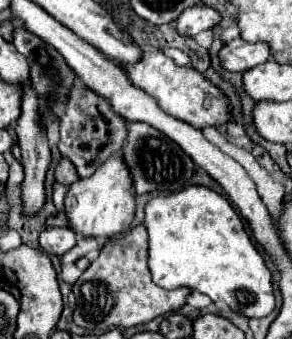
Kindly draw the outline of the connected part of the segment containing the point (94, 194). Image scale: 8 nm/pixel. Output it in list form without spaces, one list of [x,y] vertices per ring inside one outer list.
[[[113,154],[95,170],[95,174],[77,180],[65,198],[65,214],[77,234],[97,238],[127,232],[135,216],[135,192],[129,166],[125,166],[125,158],[121,158],[121,154]]]

